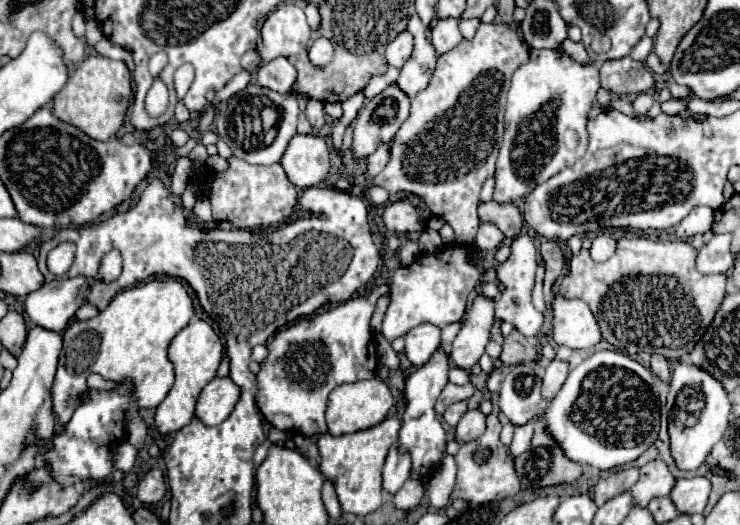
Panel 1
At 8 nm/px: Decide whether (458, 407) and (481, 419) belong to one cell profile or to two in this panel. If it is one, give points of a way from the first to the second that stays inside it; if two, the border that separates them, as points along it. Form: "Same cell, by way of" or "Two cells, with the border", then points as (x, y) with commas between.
Two cells, with the border (452, 429), (456, 427), (456, 425), (459, 423), (459, 420), (461, 420), (461, 418), (468, 411)

